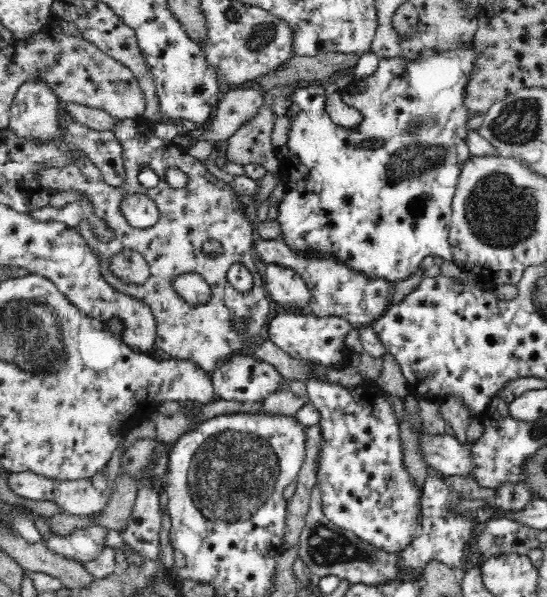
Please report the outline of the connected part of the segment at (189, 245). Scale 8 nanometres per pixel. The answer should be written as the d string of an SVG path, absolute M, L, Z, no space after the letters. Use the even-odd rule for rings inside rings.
M123 119L123 122L115 128L113 131L119 135L122 142L122 161L124 166L123 182L121 185L115 186L108 184L104 181L104 177L101 176L99 169L88 160L81 159L74 165L67 167L66 169L57 171L57 169L45 169L41 175L41 182L45 182L47 186L51 188L59 188L59 190L65 190L65 188L83 188L87 186L87 190L91 190L91 198L97 202L97 216L113 230L113 238L103 242L99 238L99 234L93 230L91 224L82 222L79 226L79 230L83 230L83 234L86 235L91 241L95 243L94 248L98 250L98 254L101 254L102 273L107 282L110 282L115 288L136 296L137 298L146 299L154 309L154 315L158 319L158 338L156 346L166 351L171 358L180 361L189 361L191 364L199 367L203 370L205 376L212 378L212 374L217 370L221 369L227 361L233 356L245 355L245 352L257 344L257 338L265 328L268 328L269 318L273 314L273 306L271 306L271 300L267 298L265 292L265 284L263 284L264 276L261 276L259 272L259 264L257 264L257 258L255 258L255 226L251 222L251 218L247 216L245 212L245 206L243 202L237 200L235 192L233 192L233 186L229 182L225 182L217 178L207 167L206 163L199 161L199 159L188 155L187 153L181 153L179 149L175 149L171 141L166 141L153 136L152 126L150 126L143 119ZM142 163L149 163L152 170L156 171L160 177L160 183L155 188L145 188L142 186L137 179L137 175L140 171L140 165ZM172 167L180 168L181 170L187 171L190 174L189 186L185 189L175 189L169 185L169 181L166 179L168 176L168 170ZM143 196L148 200L151 200L157 207L159 216L155 220L155 224L151 226L133 226L126 217L125 210L122 210L122 204L125 204L131 197ZM208 239L215 239L222 244L223 251L218 256L204 255L201 252L201 246L204 241ZM135 251L141 254L143 260L147 261L150 268L150 275L145 283L137 284L123 278L121 274L115 274L112 269L112 258L119 253ZM233 262L244 262L254 276L254 285L247 294L239 294L229 286L227 283L227 277L225 272L227 268L233 264ZM189 270L196 270L200 272L211 285L213 289L213 298L209 304L195 305L185 302L177 292L171 287L171 282L177 274L181 272L189 272ZM233 316L248 316L251 318L251 324L248 328L249 338L236 334L231 329L231 318Z

